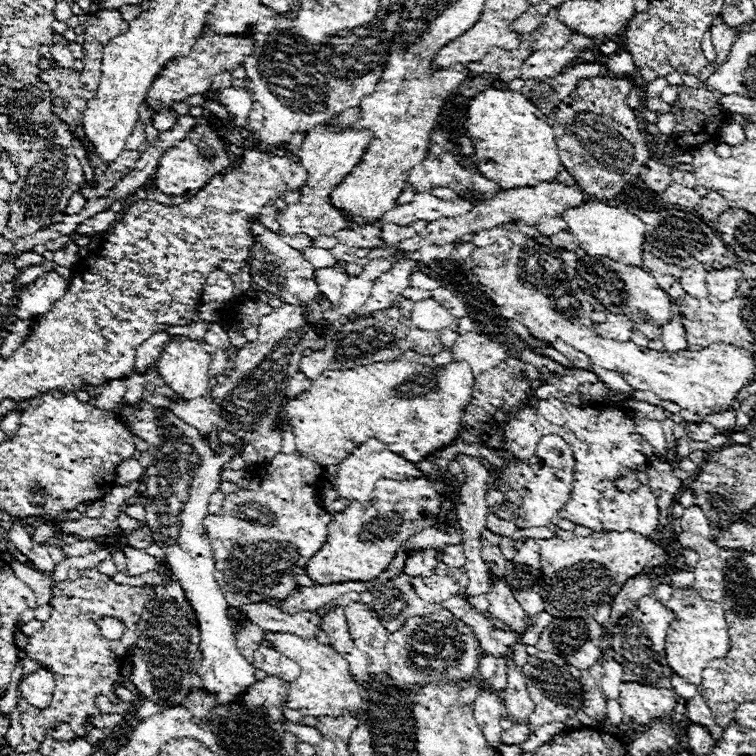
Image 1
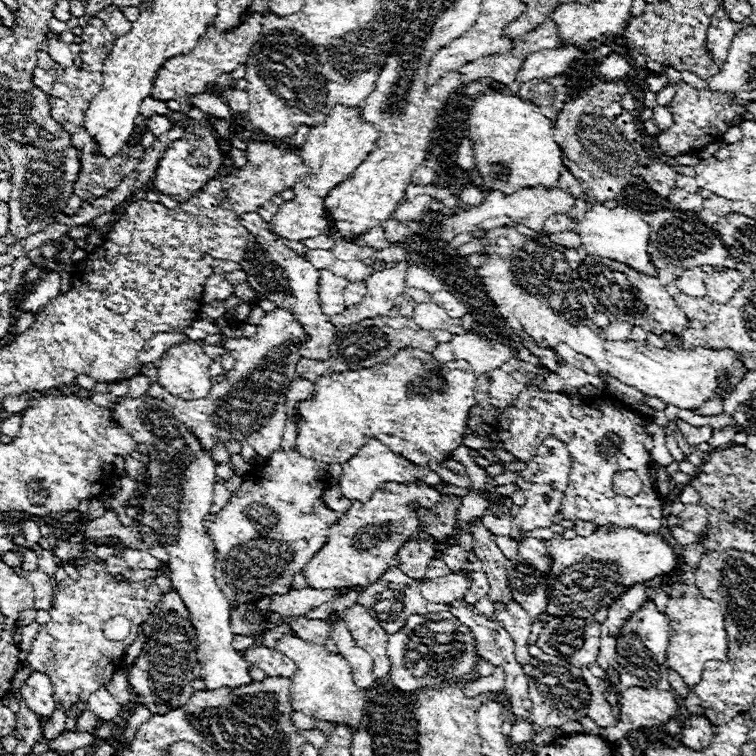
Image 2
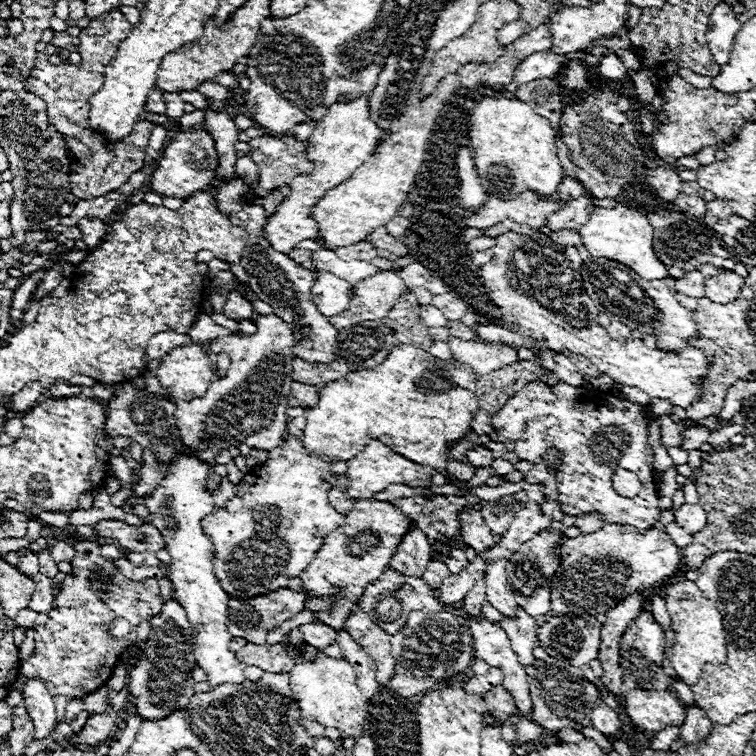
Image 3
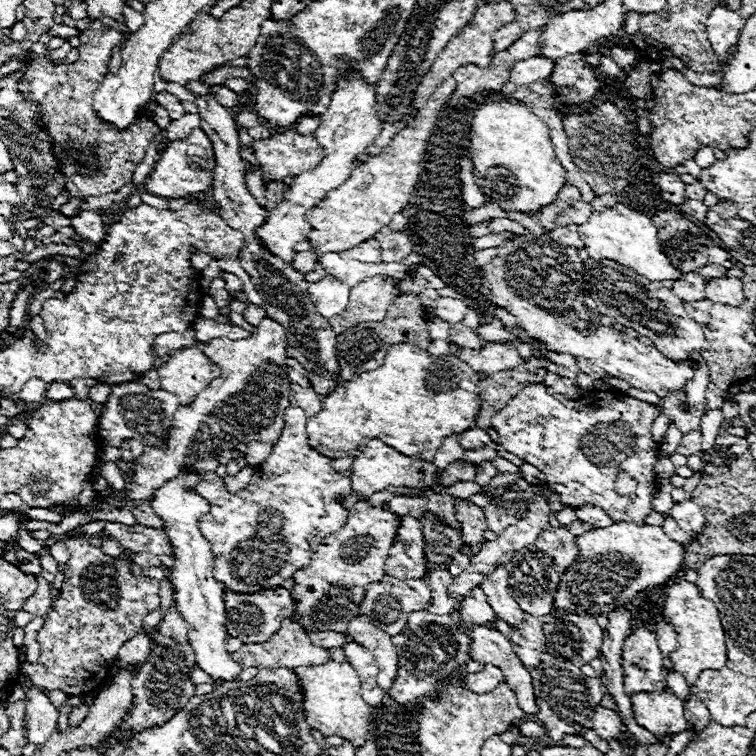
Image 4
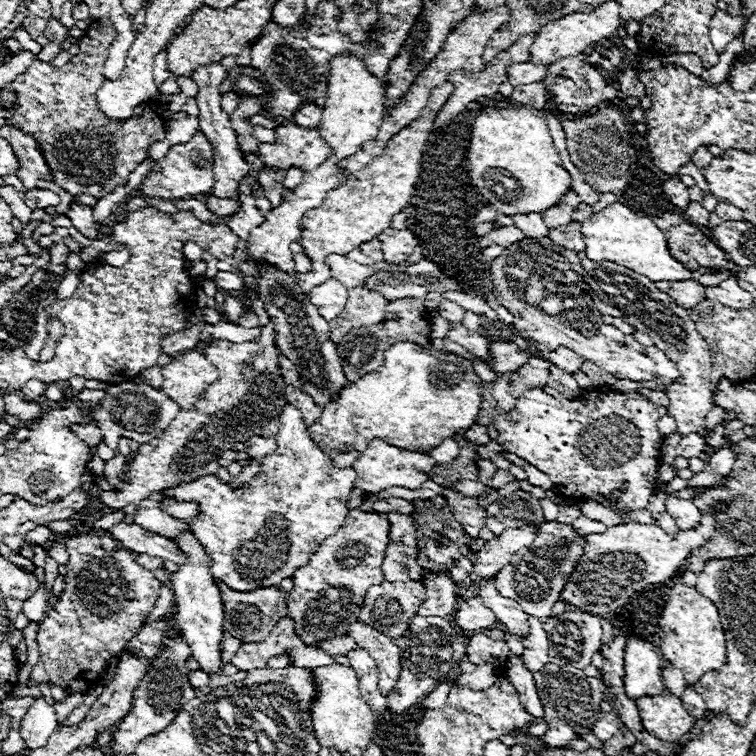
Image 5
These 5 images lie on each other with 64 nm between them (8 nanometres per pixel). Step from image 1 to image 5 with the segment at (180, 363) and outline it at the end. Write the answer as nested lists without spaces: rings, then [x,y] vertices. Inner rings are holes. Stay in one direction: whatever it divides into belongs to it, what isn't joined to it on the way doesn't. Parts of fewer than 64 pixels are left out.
[[[188,350],[176,354],[170,364],[162,366],[162,376],[164,382],[160,390],[166,392],[180,410],[190,410],[196,408],[202,392],[218,380],[218,370],[206,360],[206,356],[196,350]]]

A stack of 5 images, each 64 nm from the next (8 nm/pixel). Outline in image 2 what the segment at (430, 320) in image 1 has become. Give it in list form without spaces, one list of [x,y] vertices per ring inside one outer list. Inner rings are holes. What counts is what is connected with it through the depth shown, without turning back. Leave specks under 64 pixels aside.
[[[432,302],[416,304],[416,308],[414,308],[414,322],[420,328],[426,328],[426,330],[442,328],[442,330],[448,330],[450,334],[466,334],[468,332],[468,330],[462,328],[458,318],[446,316],[444,308],[440,308],[440,306],[432,304]]]

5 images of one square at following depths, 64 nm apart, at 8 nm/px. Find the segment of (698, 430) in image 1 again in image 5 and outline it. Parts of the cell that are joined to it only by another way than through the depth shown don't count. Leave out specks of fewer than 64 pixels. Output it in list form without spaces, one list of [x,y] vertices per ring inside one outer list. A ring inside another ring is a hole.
[[[688,434],[688,436],[682,436],[676,452],[682,458],[694,458],[694,456],[700,456],[704,452],[704,446],[706,446],[706,442],[704,442],[702,436]]]

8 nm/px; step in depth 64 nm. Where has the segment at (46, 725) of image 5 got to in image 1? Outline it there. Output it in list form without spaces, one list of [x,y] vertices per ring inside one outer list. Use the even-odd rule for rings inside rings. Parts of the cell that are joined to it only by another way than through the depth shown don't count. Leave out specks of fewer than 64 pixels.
[[[38,668],[20,682],[20,696],[26,698],[30,706],[48,708],[54,692],[54,676],[46,668]]]

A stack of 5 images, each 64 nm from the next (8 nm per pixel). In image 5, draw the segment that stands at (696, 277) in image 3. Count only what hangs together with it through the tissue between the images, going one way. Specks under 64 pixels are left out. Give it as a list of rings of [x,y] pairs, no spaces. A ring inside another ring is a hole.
[[[682,280],[682,282],[672,282],[668,296],[676,302],[682,304],[682,308],[692,308],[694,304],[706,300],[704,286],[700,286],[696,280]]]

